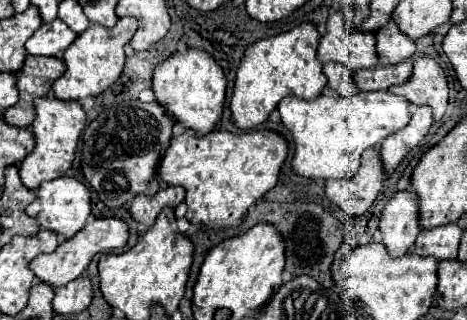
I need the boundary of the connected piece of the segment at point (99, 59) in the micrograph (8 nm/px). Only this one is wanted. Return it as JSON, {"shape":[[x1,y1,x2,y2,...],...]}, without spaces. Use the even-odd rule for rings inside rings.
{"shape":[[132,17,118,19,118,23,112,29,102,29,102,25,92,23,82,35,78,35,78,39,74,39,70,49,66,49,62,57,66,71,52,85,54,97,62,101,80,101,84,97,96,97,104,93,120,77,124,69,126,45,130,37,136,33,136,27,138,27,138,21,134,21]]}

